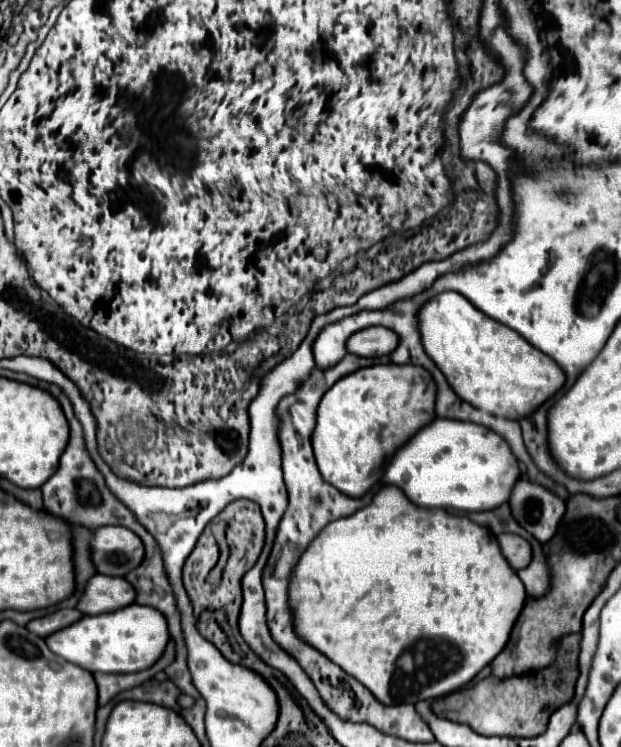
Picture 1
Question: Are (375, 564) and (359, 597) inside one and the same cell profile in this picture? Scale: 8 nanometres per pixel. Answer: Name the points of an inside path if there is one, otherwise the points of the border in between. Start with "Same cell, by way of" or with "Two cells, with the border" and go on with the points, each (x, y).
Same cell, by way of (365, 580)

